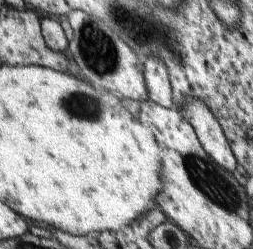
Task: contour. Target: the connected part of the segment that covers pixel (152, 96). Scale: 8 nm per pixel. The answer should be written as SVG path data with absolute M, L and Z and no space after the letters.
M150 56L144 59L145 82L149 90L149 99L166 108L174 105L172 82L169 69L163 59Z

